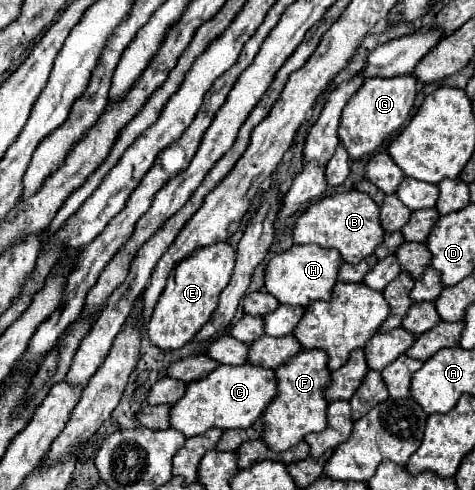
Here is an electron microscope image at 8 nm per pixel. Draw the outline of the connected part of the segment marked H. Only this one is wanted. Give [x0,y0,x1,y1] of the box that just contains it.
[265,244,343,306]

